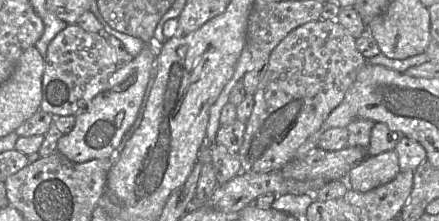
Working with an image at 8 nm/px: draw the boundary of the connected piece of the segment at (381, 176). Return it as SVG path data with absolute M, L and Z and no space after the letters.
M395 151L369 156L345 176L349 189L368 192L392 181L400 172Z

